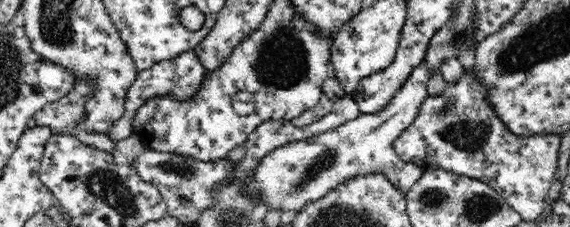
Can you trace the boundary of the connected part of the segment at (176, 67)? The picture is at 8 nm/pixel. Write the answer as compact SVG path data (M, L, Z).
M187 50L178 54L175 58L167 58L155 63L148 69L139 70L136 79L127 91L125 115L131 119L132 116L136 115L137 109L148 101L166 95L172 95L174 99L182 101L196 99L196 95L202 89L208 73L204 62L201 61L200 54L196 54L194 50Z

